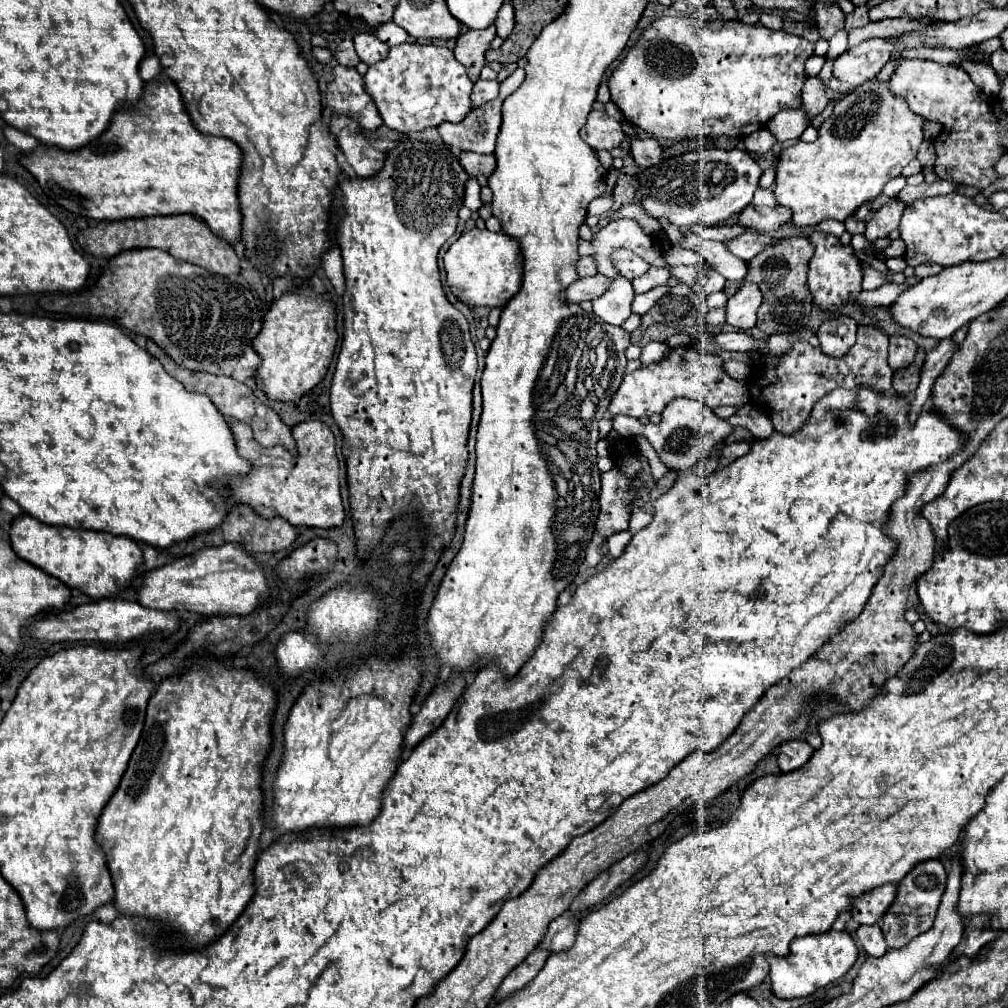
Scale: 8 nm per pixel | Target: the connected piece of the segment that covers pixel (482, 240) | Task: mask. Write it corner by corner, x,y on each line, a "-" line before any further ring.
471,228
463,232
443,256
443,266
451,292
469,306
505,306
521,288
521,244
505,232
491,232
487,228

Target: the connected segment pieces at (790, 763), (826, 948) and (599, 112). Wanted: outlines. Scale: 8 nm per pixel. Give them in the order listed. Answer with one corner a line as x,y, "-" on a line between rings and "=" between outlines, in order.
795,738
795,740
787,740
779,746
779,754
777,754
777,766
781,772
791,772
801,768
813,754
813,748
803,740
803,738
=
829,930
825,934
813,934
809,938
797,938
791,942
789,956
779,958
779,956
771,954
771,958
769,958
769,964
771,964
769,978
771,978
773,994
781,1000
811,996
815,990
825,988
825,986
833,984
835,980
843,978
855,964
857,954
859,954
859,950
847,932
=
595,108
589,112
589,120
581,130
581,138
595,150
611,150
617,148
625,140
625,132
617,120
605,114
603,108

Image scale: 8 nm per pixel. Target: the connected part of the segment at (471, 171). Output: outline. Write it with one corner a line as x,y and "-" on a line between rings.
461,152
459,160
469,176
479,176
479,174
491,176
495,170
495,156
493,154
483,156
483,154
475,154
475,152

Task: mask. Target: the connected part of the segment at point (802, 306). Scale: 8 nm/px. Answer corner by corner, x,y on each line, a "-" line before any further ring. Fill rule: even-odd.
793,236
793,238
783,238
779,246
773,246
771,250
765,250
763,254
757,254
751,262
747,262
749,266
747,280
755,282
763,292
763,304
757,312
757,328
767,336
781,332
797,332
809,322
813,308
813,298
807,286
811,256
813,256
813,246
809,238

